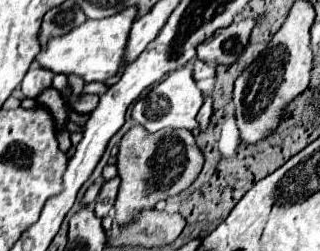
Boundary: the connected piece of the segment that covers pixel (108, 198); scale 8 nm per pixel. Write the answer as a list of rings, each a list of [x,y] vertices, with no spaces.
[[[114,177],[110,181],[106,181],[94,201],[94,213],[102,219],[108,215],[108,211],[114,207],[114,201],[116,201],[116,195],[118,195],[118,185],[120,185],[120,179]]]

